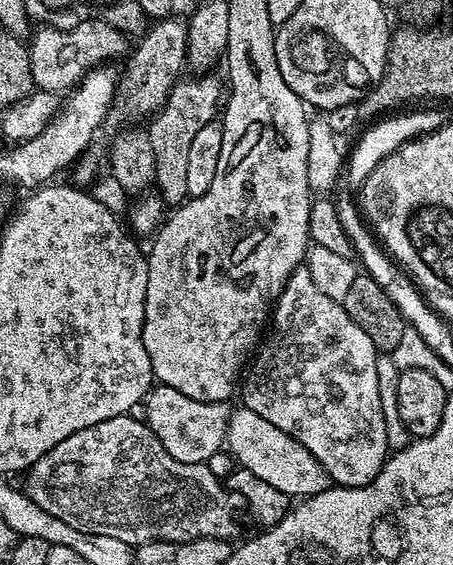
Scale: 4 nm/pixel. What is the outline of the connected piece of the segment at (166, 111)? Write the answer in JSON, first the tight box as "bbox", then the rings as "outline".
{"bbox":[147,76,222,208],"outline":[[[188,76],[188,79],[185,77],[177,81],[166,104],[161,110],[156,111],[154,117],[147,123],[150,148],[154,148],[156,169],[154,186],[160,197],[164,199],[165,207],[175,208],[189,197],[186,175],[190,144],[194,141],[194,136],[198,136],[198,131],[206,128],[206,124],[210,124],[217,117],[218,107],[222,102],[220,82],[212,77],[216,76]]]}

